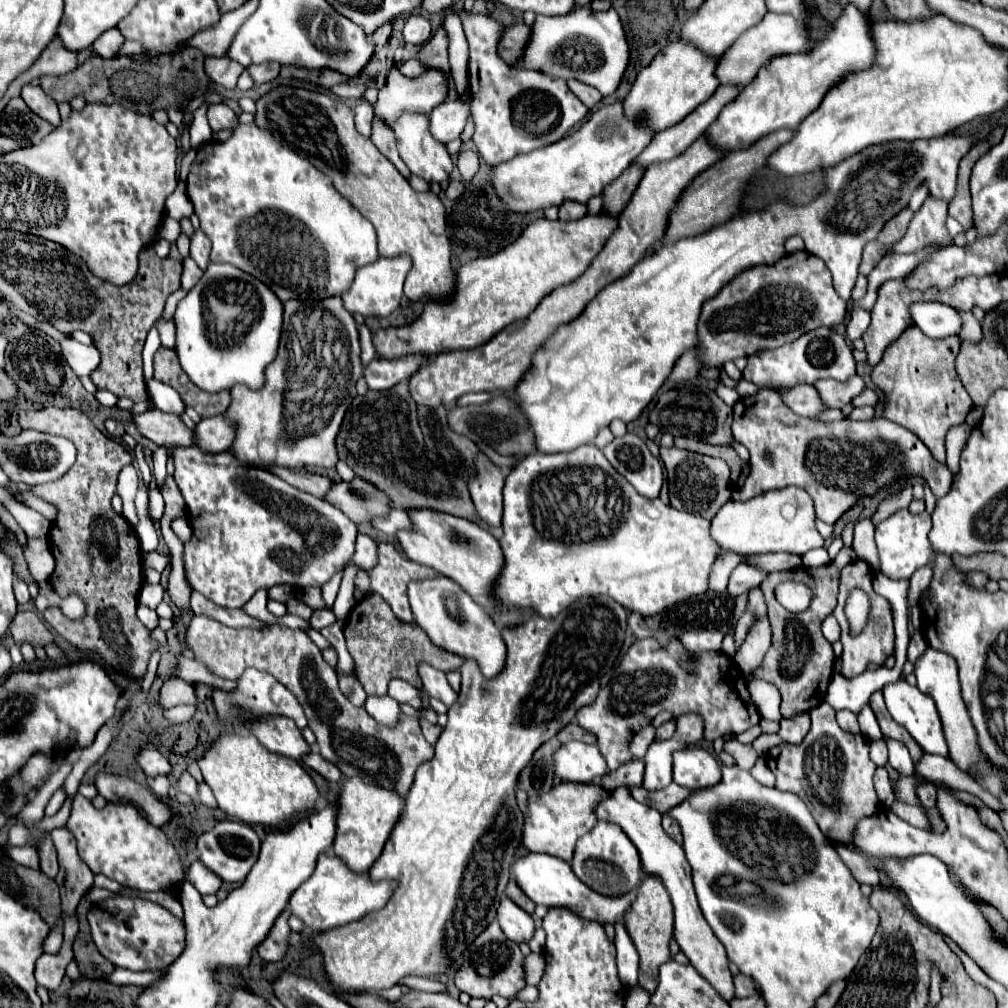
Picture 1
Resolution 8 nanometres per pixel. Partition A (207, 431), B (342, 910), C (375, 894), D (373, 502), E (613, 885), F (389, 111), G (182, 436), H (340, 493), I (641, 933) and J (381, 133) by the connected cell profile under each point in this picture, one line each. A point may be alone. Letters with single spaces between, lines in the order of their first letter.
A
B C
D H
E
F
G
I
J

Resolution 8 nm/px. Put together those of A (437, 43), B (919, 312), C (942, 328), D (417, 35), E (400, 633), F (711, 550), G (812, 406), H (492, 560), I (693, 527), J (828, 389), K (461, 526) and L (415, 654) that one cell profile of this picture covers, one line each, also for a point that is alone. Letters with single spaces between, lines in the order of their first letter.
A
B C
D
E L
F I
G
H K
J

